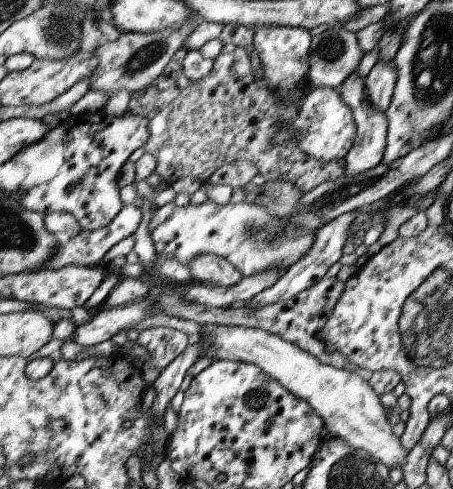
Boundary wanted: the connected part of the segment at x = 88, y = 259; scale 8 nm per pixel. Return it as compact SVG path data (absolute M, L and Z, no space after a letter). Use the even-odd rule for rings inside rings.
M133 204L123 206L105 228L97 228L93 232L81 230L65 244L59 244L55 256L43 268L51 270L59 270L63 266L95 268L113 244L131 236L139 228L139 222L141 222L141 210L135 208Z

